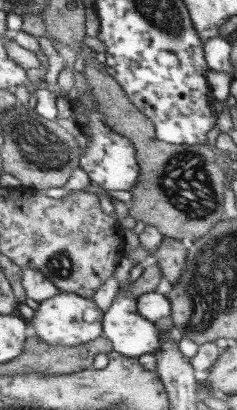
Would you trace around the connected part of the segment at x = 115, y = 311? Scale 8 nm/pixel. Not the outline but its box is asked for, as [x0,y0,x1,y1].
[104,273,161,357]

